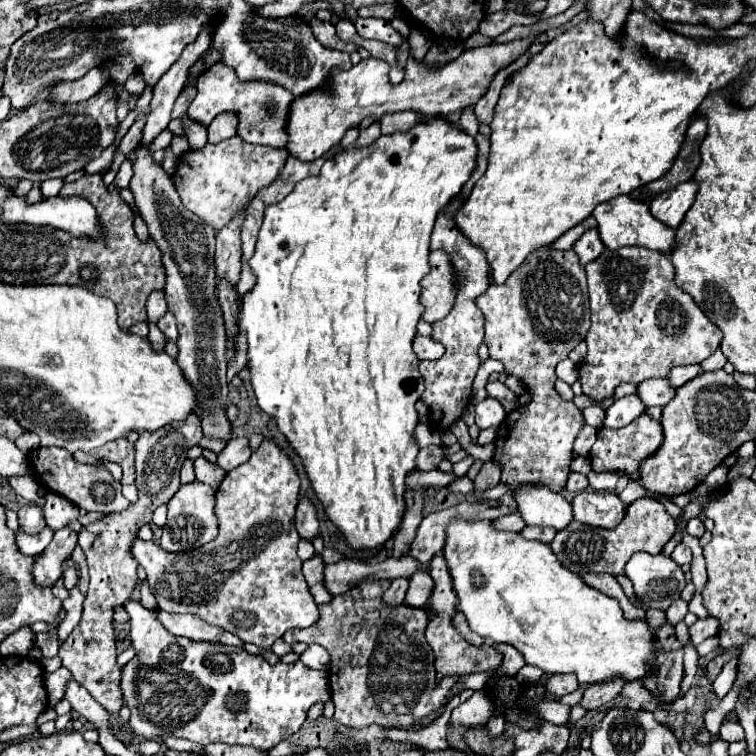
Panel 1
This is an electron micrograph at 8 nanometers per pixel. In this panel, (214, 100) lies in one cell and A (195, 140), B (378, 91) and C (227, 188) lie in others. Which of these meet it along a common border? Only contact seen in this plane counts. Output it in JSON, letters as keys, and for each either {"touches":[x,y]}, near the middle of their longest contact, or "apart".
{"A":{"touches":[196,120]},"B":{"touches":[285,122]},"C":{"touches":[257,143]}}

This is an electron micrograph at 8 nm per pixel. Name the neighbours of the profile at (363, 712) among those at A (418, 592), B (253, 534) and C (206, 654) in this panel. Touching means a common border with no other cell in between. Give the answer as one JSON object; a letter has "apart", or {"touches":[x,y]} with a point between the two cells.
{"A":{"touches":[413,606]},"B":{"touches":[304,627]},"C":{"touches":[329,684]}}

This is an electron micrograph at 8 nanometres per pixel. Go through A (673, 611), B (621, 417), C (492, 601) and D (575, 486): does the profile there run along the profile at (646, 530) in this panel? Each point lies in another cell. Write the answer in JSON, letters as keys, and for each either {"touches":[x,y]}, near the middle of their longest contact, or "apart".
{"A":"apart","B":"apart","C":{"touches":[561,563]},"D":"apart"}

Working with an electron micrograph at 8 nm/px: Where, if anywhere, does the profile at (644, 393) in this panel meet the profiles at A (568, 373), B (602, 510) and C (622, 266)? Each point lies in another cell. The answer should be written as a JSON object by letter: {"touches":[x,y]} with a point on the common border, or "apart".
{"A":"apart","B":"apart","C":{"touches":[651,377]}}

